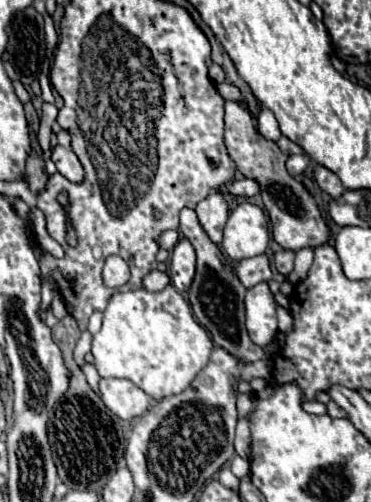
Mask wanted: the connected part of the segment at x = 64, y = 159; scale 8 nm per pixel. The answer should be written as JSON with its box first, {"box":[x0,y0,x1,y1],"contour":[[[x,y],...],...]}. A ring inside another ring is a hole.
{"box":[51,146,85,184],"contour":[[[57,146],[57,148],[53,148],[51,160],[55,162],[57,170],[59,170],[69,182],[81,184],[81,182],[85,180],[85,170],[83,170],[79,158],[77,158],[71,150],[67,150],[67,148],[63,148],[63,146]]]}

